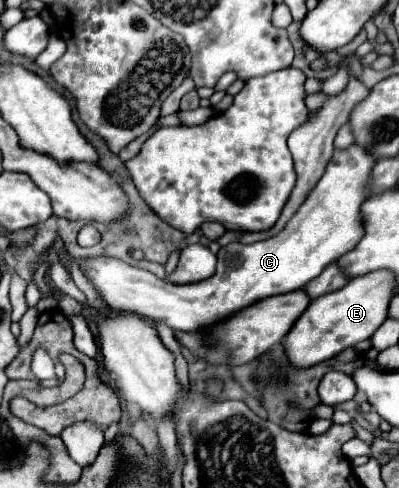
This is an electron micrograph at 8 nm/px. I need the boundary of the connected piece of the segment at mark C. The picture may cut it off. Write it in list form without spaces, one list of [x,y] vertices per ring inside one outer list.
[[[358,144],[344,150],[336,148],[324,176],[290,218],[286,228],[264,242],[232,242],[220,248],[216,274],[208,280],[182,286],[170,284],[168,280],[160,280],[146,270],[114,258],[80,260],[82,270],[110,310],[134,312],[150,320],[158,318],[172,330],[198,332],[228,320],[228,316],[240,312],[240,308],[248,308],[262,298],[304,288],[310,280],[320,276],[328,264],[350,252],[364,236],[360,206],[368,200],[368,182],[372,180],[374,164],[376,158]]]

